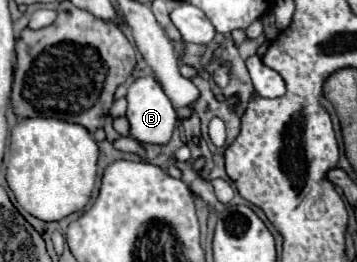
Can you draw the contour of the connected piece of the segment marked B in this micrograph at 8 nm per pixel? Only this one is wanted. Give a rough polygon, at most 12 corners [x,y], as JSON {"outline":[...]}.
{"outline":[[153,76],[127,90],[129,136],[169,144],[177,122]]}

